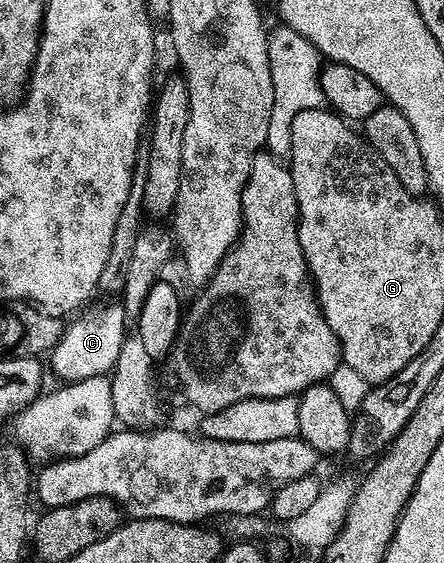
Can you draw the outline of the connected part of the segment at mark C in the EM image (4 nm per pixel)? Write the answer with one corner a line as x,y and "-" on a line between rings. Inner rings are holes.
120,301
105,303
108,303
105,307
96,307
93,311
85,310
77,314
71,320
73,323
69,322
65,326
58,345
52,347
50,352
52,371
65,384
78,383
95,375
108,375
116,366
118,353
126,338
124,304

